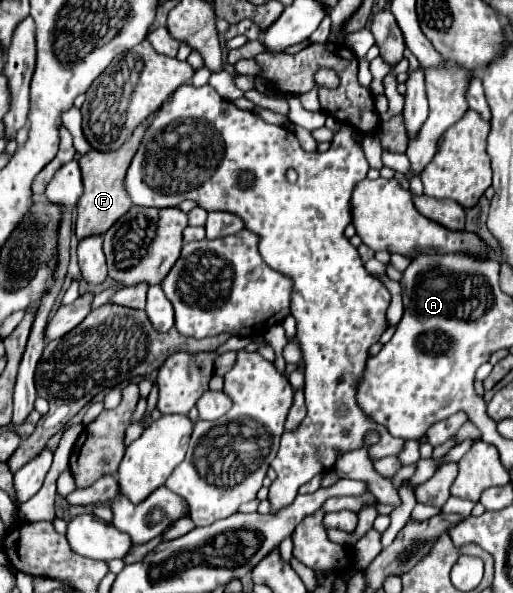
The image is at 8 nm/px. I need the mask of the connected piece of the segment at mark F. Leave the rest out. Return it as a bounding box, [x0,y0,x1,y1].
[77,119,149,239]

